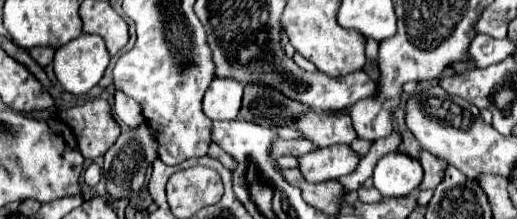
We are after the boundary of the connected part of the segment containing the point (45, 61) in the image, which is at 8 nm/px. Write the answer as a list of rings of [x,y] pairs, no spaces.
[[[33,47],[29,53],[31,53],[31,57],[33,57],[41,67],[47,67],[47,65],[53,61],[55,49],[51,49],[51,47]]]

